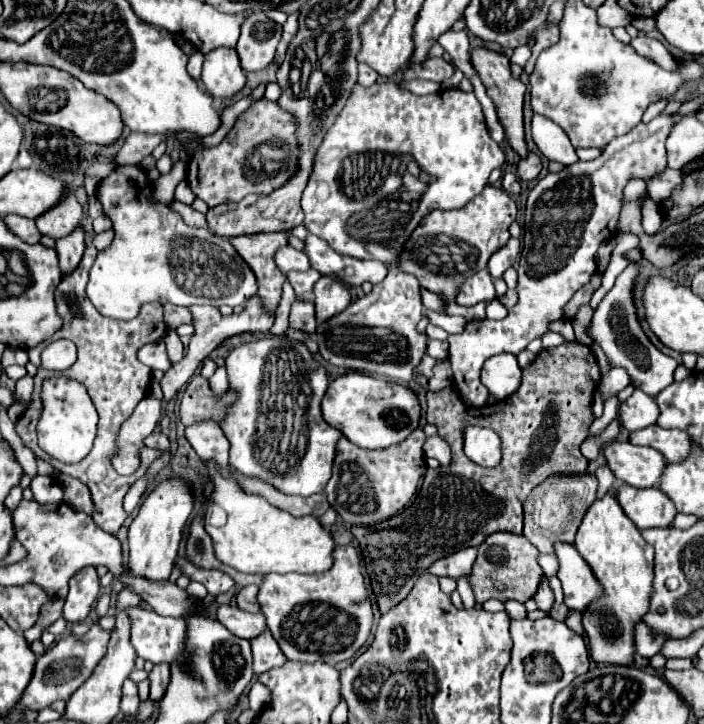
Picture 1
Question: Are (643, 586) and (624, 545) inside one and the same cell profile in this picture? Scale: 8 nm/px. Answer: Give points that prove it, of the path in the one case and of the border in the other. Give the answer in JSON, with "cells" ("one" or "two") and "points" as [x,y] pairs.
{"cells":"one","points":[[635,564]]}

